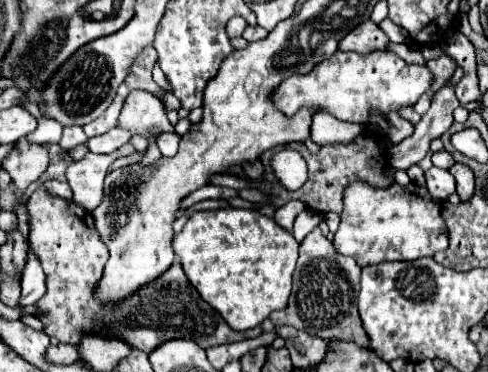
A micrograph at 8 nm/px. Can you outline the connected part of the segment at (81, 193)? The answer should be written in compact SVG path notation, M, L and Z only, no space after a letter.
M129 143L125 145L125 149L111 154L88 153L84 159L72 163L66 171L68 183L74 191L72 201L82 205L86 211L96 209L102 199L102 183L108 173L108 167L117 158L130 155L134 151L134 147Z

